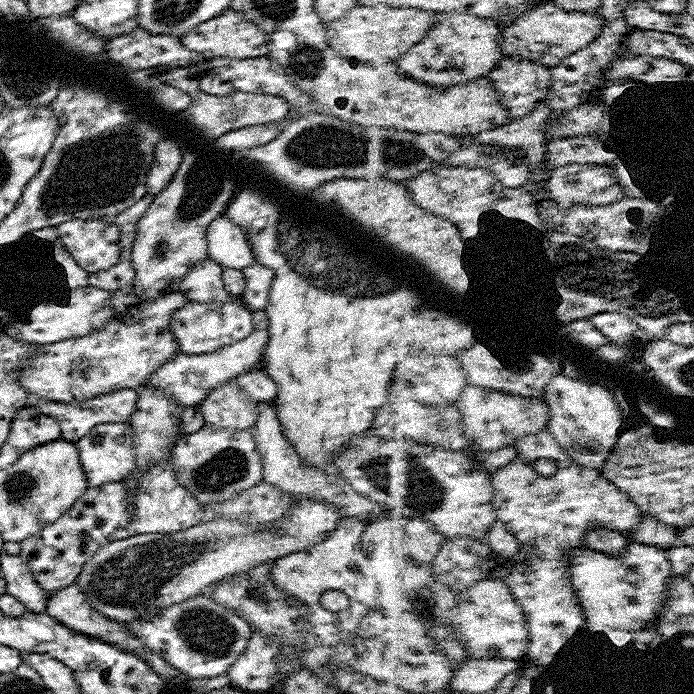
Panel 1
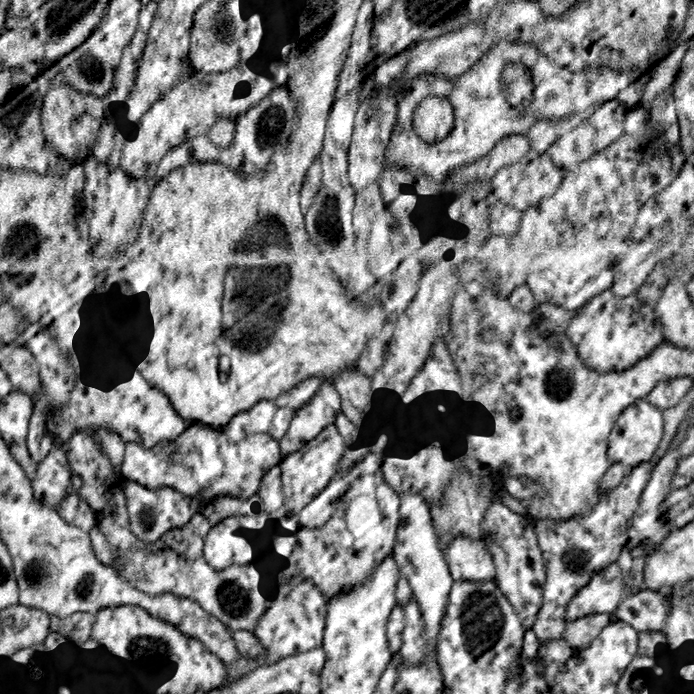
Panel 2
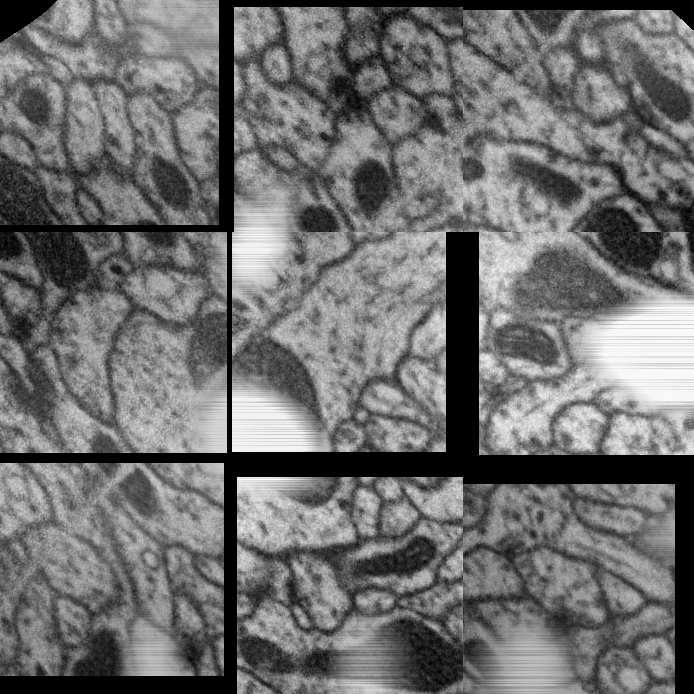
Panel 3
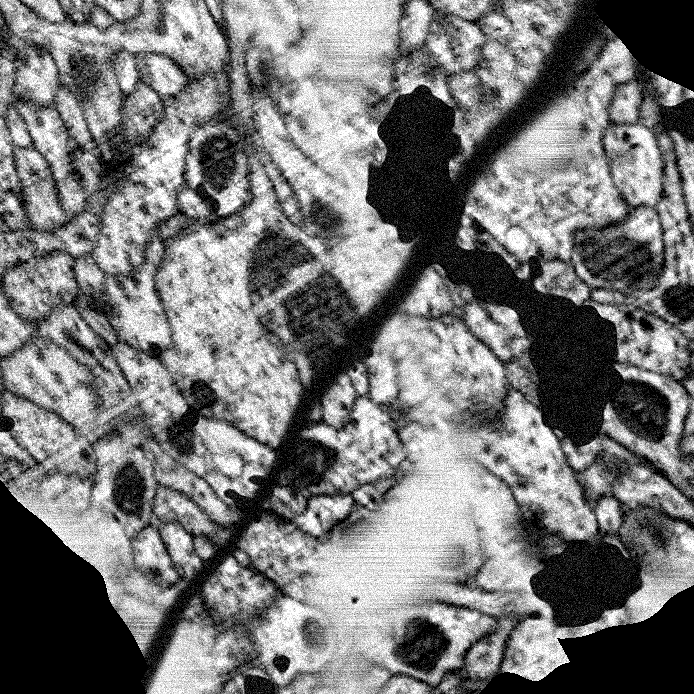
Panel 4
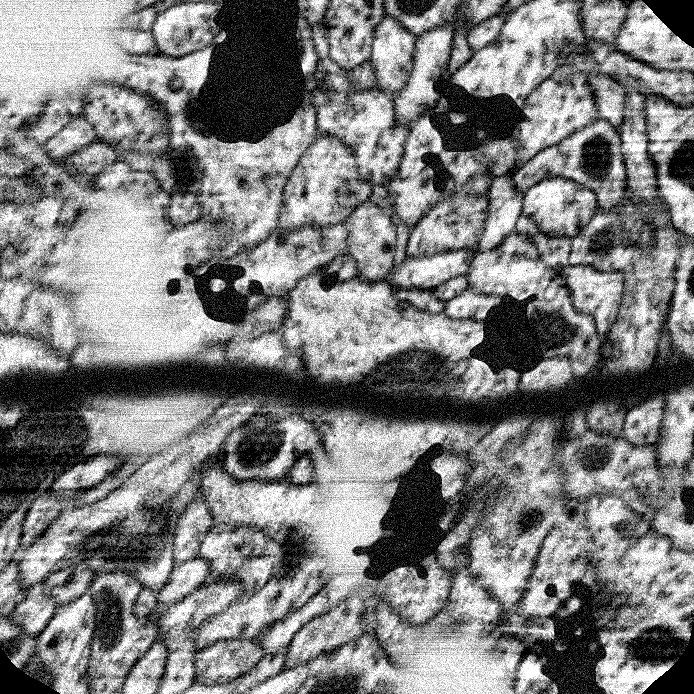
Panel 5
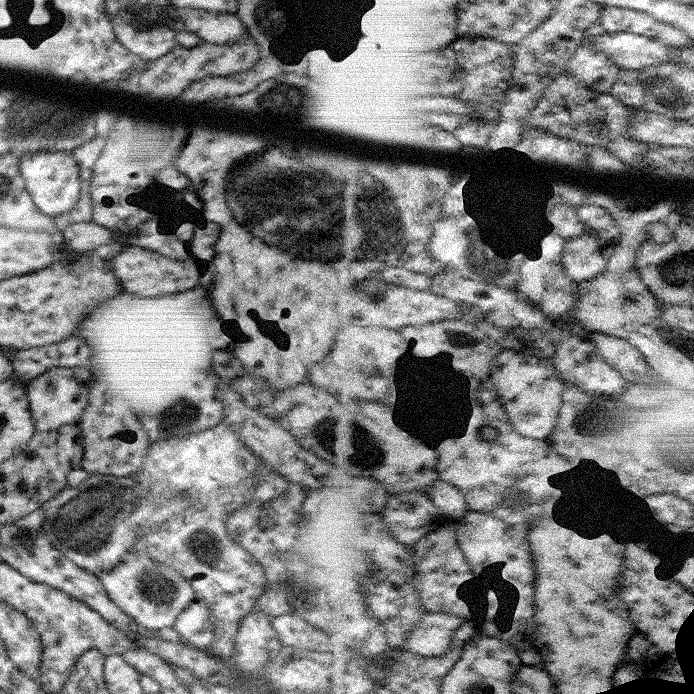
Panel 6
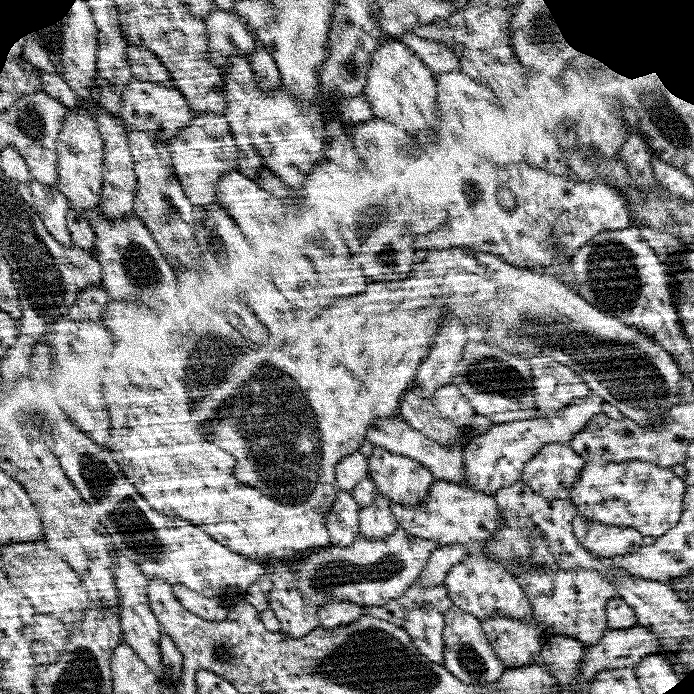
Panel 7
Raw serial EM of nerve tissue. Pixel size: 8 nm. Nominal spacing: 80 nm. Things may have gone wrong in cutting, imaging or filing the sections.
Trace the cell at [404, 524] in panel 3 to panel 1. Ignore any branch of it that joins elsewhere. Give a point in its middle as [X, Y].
[203, 282]

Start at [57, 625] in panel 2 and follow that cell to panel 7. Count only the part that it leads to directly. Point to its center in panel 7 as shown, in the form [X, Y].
[355, 676]

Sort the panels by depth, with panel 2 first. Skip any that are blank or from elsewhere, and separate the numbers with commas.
2, 5, 4, 6, 1, 7, 3

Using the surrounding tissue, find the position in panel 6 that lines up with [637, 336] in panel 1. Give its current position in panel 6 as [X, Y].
[614, 229]

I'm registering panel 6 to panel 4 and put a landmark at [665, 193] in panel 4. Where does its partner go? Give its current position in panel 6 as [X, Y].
[111, 599]

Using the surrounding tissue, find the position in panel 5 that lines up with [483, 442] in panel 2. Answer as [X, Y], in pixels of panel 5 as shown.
[304, 123]

